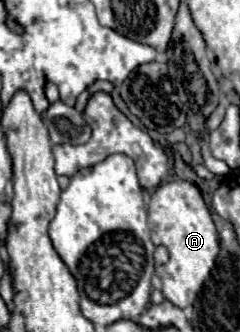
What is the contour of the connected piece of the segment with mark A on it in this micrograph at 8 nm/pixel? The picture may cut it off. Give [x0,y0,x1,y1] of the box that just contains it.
[149,180,219,308]

